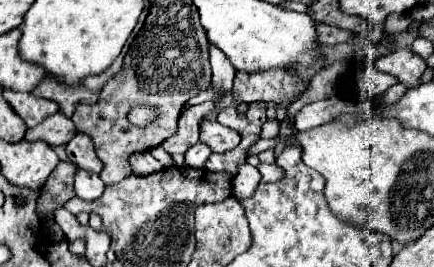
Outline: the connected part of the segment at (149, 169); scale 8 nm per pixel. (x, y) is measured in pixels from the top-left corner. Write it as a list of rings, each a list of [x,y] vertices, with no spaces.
[[[149,152],[133,154],[129,160],[131,160],[133,174],[139,174],[139,176],[147,176],[147,174],[153,174],[153,172],[157,172],[157,170],[163,168],[163,164],[157,162]]]

